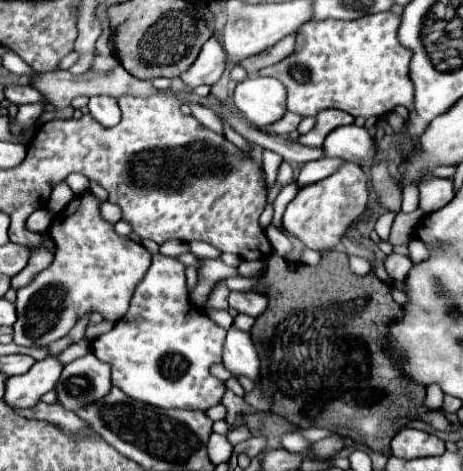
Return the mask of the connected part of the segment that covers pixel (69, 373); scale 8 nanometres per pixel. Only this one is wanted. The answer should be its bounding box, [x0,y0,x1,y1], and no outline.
[56,352,110,412]

